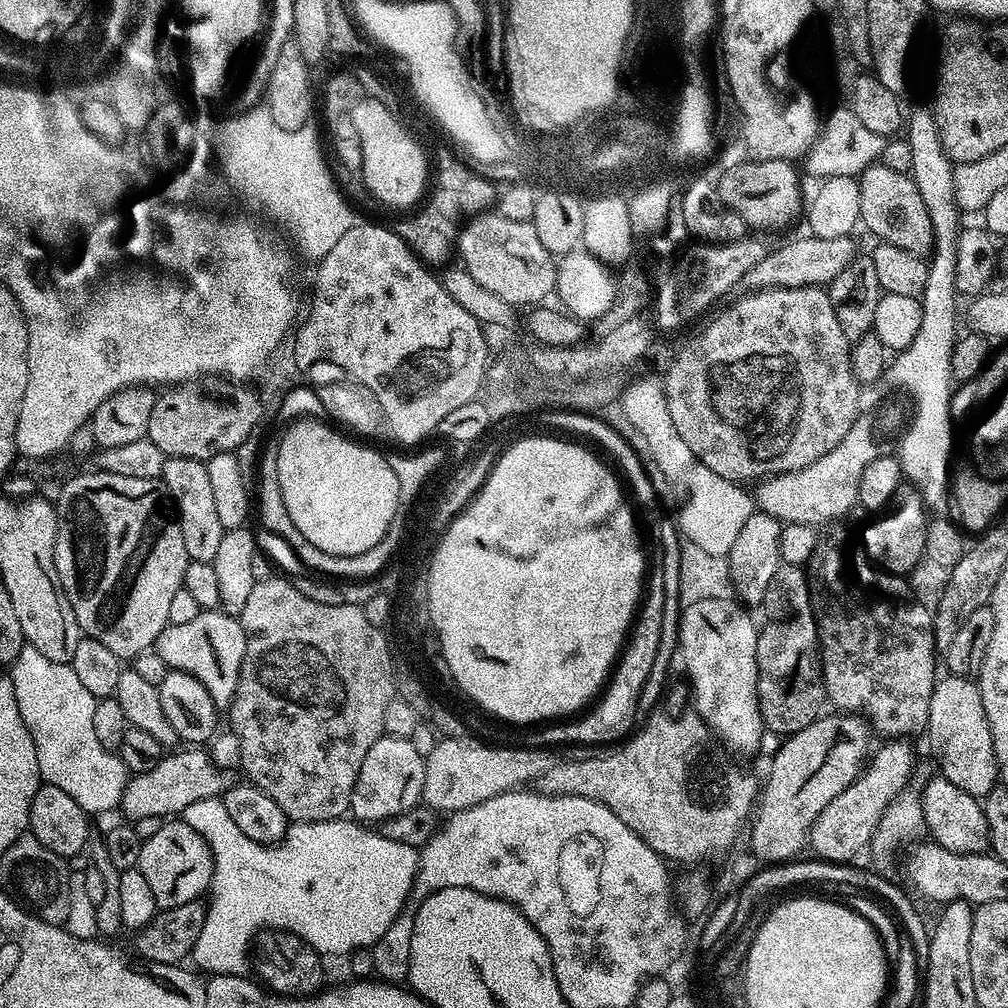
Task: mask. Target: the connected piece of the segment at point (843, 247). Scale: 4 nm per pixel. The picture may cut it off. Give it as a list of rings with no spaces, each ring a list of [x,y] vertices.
[[[803,234],[797,240],[792,240],[789,244],[784,244],[781,248],[773,247],[767,254],[766,258],[762,258],[762,262],[758,262],[758,266],[751,267],[750,271],[744,276],[742,281],[743,287],[748,292],[760,292],[763,288],[815,288],[817,286],[827,286],[831,280],[838,278],[838,274],[842,274],[842,270],[846,270],[846,266],[850,266],[850,262],[856,259],[858,249],[856,249],[855,239],[852,236],[843,236],[842,238],[818,238],[811,234]]]

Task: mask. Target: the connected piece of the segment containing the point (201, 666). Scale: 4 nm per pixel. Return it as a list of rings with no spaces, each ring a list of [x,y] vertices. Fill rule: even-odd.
[[[202,610],[198,618],[185,622],[183,626],[169,624],[164,628],[162,634],[158,634],[154,650],[158,658],[166,662],[168,669],[198,678],[198,682],[206,686],[217,709],[224,710],[231,705],[236,693],[247,641],[248,637],[244,635],[244,628],[237,617],[229,616],[223,610]]]

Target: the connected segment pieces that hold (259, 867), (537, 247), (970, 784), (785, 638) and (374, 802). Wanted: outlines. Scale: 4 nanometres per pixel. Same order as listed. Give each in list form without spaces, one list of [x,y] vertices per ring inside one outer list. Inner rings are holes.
[[[220,798],[199,800],[186,806],[182,819],[204,836],[212,851],[212,901],[207,901],[205,924],[190,955],[192,960],[196,959],[195,967],[201,973],[244,976],[250,968],[250,949],[261,930],[292,932],[322,956],[370,948],[409,901],[419,853],[410,845],[386,839],[375,831],[368,832],[355,821],[346,822],[347,819],[341,818],[322,823],[293,823],[279,844],[269,846],[246,838],[246,834],[234,826],[230,814],[226,814]]]
[[[489,210],[473,215],[468,225],[458,232],[458,248],[460,244],[460,256],[462,267],[474,276],[479,285],[493,291],[494,294],[505,300],[510,305],[536,306],[547,301],[556,291],[556,274],[558,271],[557,261],[550,249],[542,246],[542,240],[538,238],[536,228],[531,222],[514,222],[514,218],[502,218],[499,212]]]
[[[951,674],[937,679],[930,702],[926,737],[932,743],[932,752],[940,763],[939,771],[958,790],[983,798],[998,787],[998,769],[994,754],[994,738],[990,734],[990,722],[982,706],[980,685],[975,679]]]
[[[801,614],[798,616],[790,616],[787,620],[773,619],[772,624],[768,624],[759,629],[756,634],[756,693],[760,699],[760,717],[764,719],[765,729],[769,733],[777,732],[780,738],[793,736],[798,730],[806,730],[806,726],[810,726],[815,720],[819,720],[822,715],[820,707],[825,706],[826,697],[824,694],[824,663],[820,657],[820,635],[816,629],[816,617],[811,614]]]
[[[385,734],[370,746],[366,758],[362,758],[362,770],[358,770],[352,791],[351,815],[360,822],[381,822],[410,812],[421,803],[423,781],[424,757],[414,750],[412,741]]]

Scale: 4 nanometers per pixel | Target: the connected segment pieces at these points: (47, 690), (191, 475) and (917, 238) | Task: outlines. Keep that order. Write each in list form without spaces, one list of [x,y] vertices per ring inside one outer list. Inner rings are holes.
[[[30,646],[24,647],[11,664],[10,675],[18,710],[34,738],[41,781],[70,794],[89,814],[115,809],[130,772],[121,757],[104,748],[94,734],[97,697],[82,686],[71,664],[50,662]]]
[[[169,456],[164,461],[162,483],[174,501],[189,560],[210,564],[214,554],[218,554],[218,542],[222,542],[226,529],[222,522],[218,522],[207,463],[203,460],[191,460],[190,457]]]
[[[874,163],[860,177],[860,218],[877,241],[910,250],[910,254],[931,257],[934,246],[934,230],[930,226],[930,214],[915,180],[907,172],[890,170],[890,166]]]

